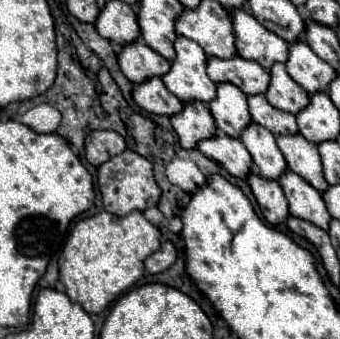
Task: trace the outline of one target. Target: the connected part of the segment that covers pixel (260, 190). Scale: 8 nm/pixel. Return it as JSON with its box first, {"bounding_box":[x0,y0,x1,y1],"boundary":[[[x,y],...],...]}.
{"bounding_box":[247,174,289,226],"boundary":[[[251,174],[247,178],[247,182],[259,202],[259,208],[261,208],[265,220],[273,226],[283,224],[289,218],[289,208],[287,208],[287,198],[285,198],[279,182],[265,180],[257,174]]]}

